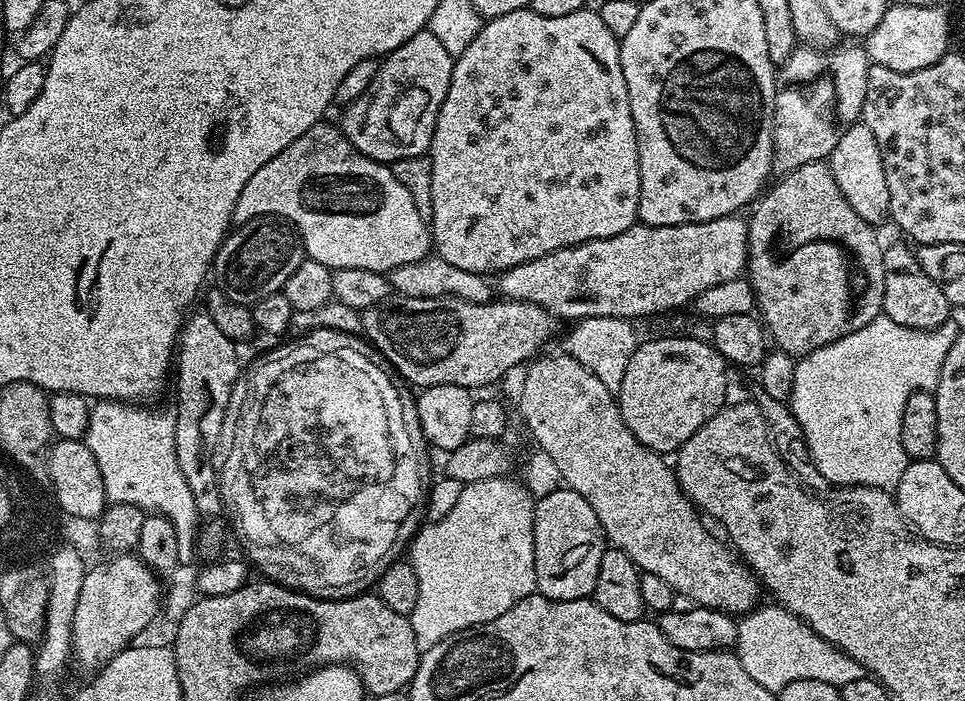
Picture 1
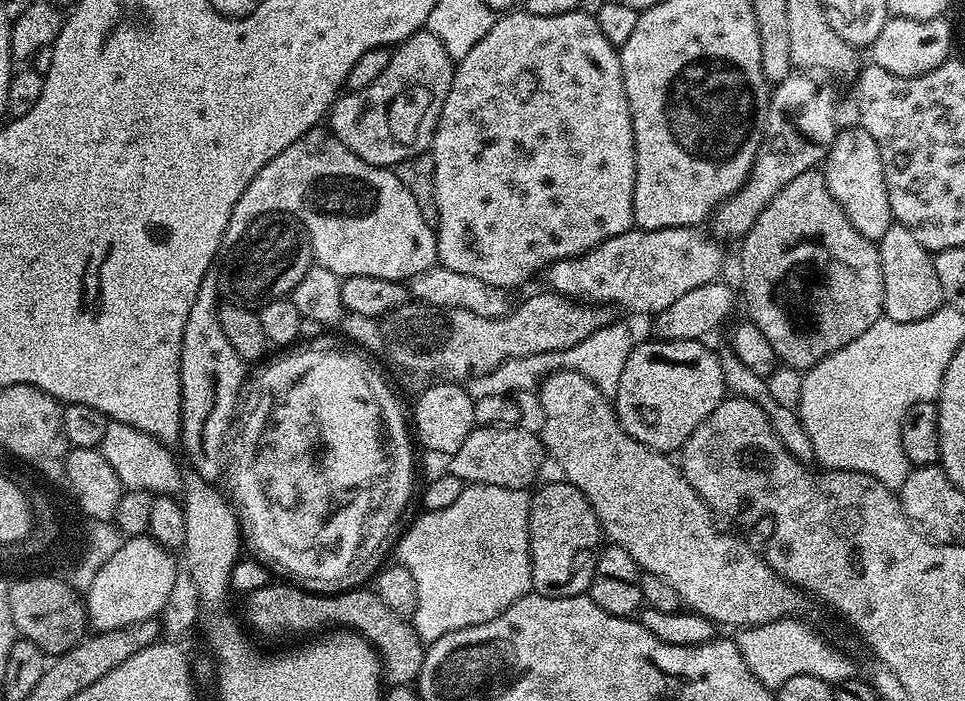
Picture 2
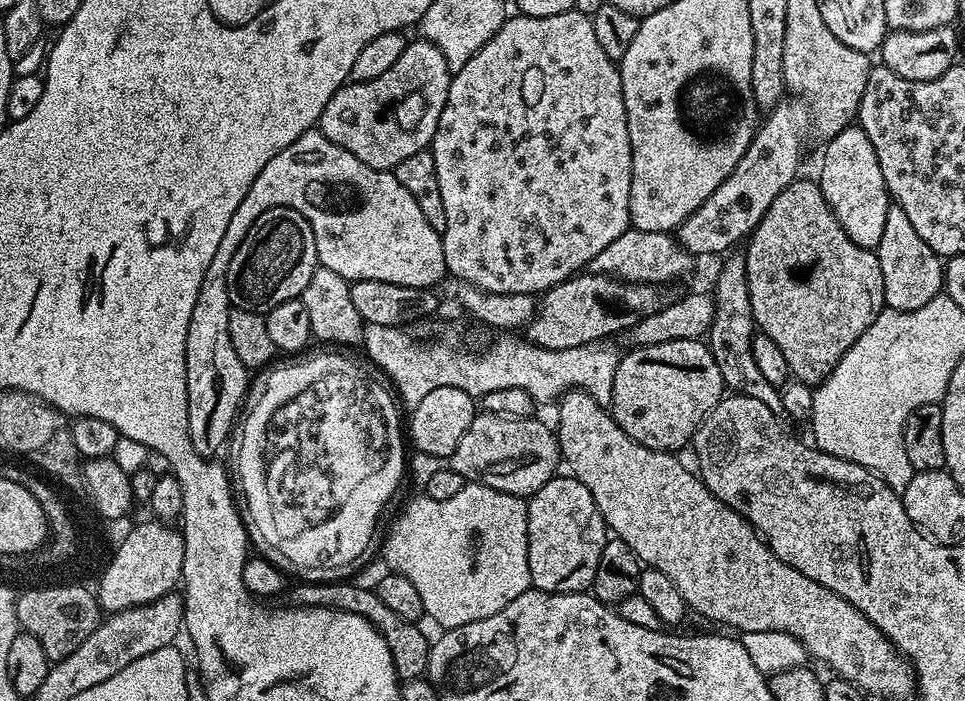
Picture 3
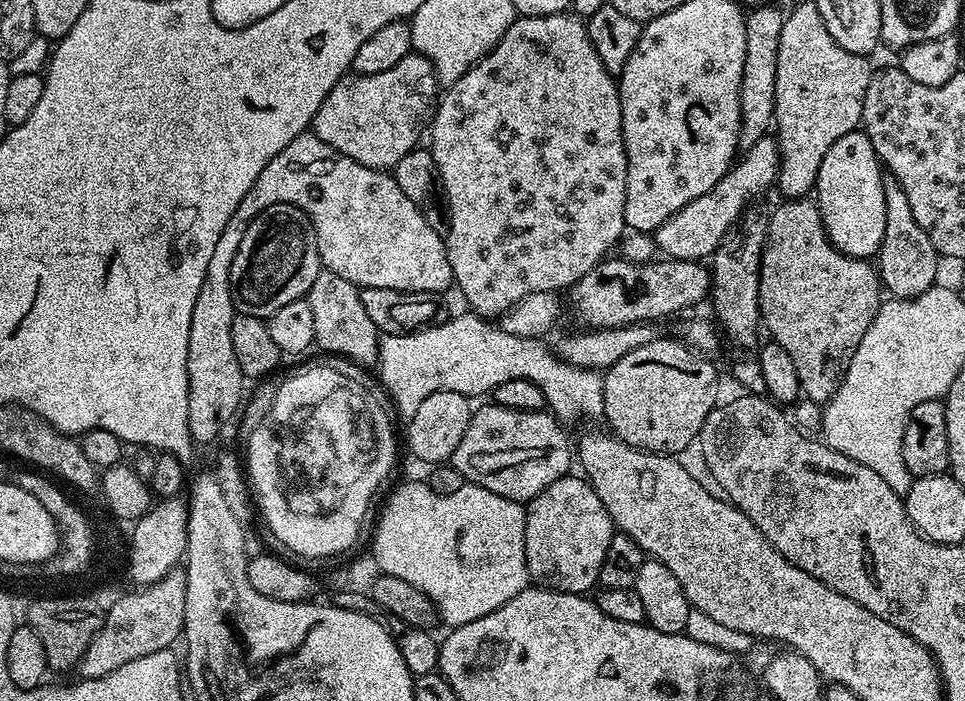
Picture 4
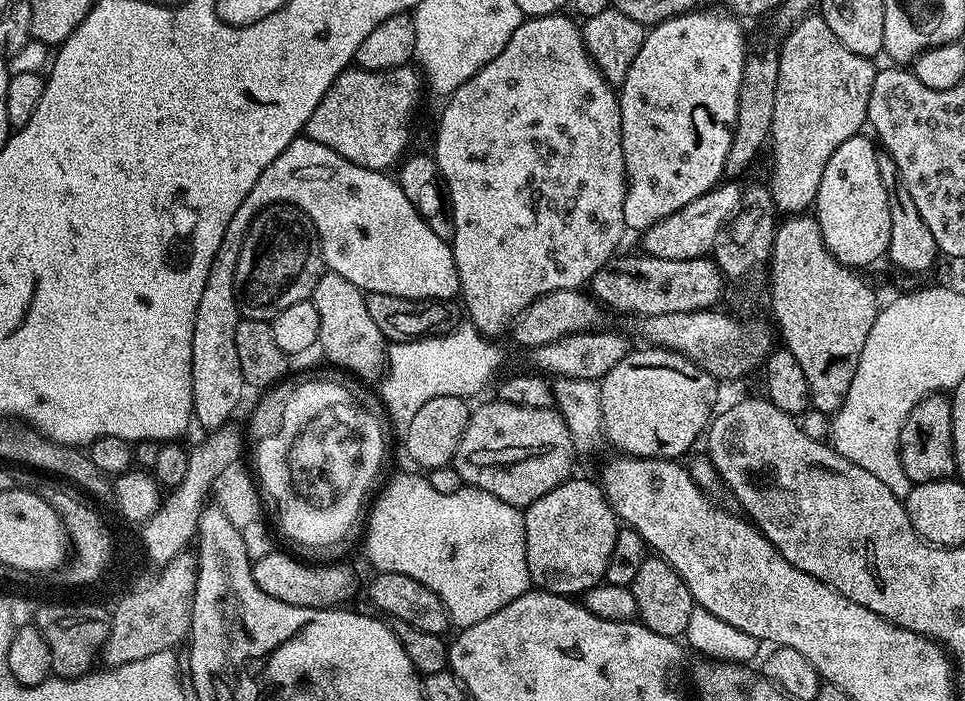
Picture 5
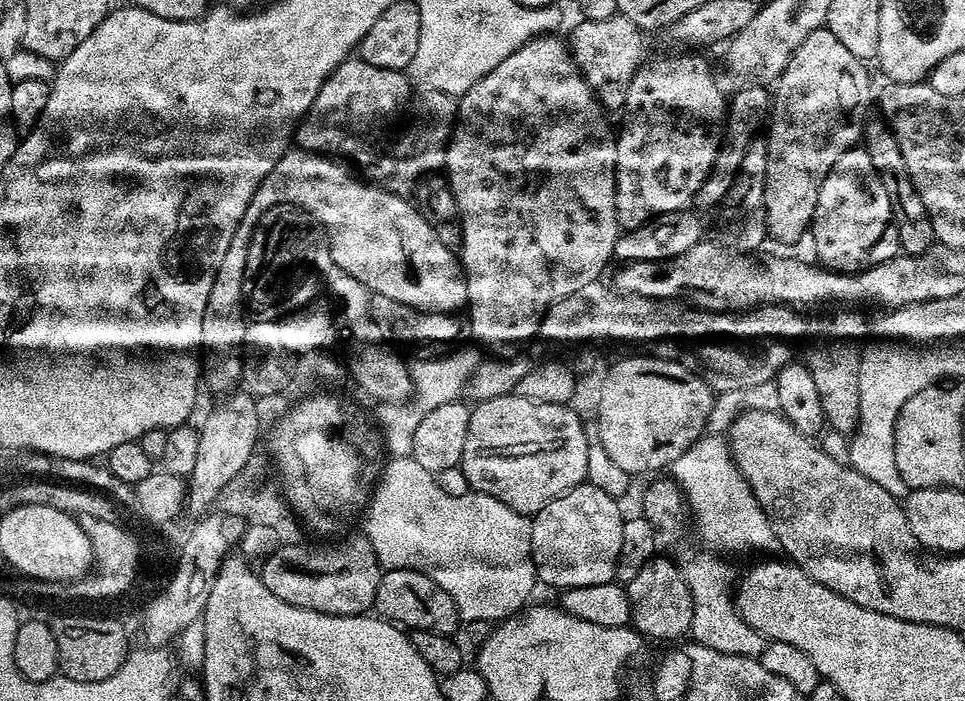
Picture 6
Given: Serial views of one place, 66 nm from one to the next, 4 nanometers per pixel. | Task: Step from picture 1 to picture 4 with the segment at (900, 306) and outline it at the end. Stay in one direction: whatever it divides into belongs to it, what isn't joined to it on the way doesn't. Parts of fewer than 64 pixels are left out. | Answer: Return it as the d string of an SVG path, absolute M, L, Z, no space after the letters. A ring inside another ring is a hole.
M889 171L884 172L882 190L886 198L886 234L882 238L882 246L878 253L878 275L881 285L889 297L898 300L909 300L937 283L936 260L938 253L930 242L926 230L918 226L914 218L914 210L910 210L910 198L902 190L902 186Z

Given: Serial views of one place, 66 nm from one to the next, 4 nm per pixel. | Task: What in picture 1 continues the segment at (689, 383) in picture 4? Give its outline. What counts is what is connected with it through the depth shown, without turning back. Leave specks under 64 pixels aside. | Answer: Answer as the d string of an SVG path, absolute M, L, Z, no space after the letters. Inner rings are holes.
M664 336L661 340L637 343L634 358L626 366L626 375L618 393L620 413L625 426L634 434L639 444L661 454L675 453L700 427L720 409L725 407L729 365L711 343L700 340L683 340L680 336Z

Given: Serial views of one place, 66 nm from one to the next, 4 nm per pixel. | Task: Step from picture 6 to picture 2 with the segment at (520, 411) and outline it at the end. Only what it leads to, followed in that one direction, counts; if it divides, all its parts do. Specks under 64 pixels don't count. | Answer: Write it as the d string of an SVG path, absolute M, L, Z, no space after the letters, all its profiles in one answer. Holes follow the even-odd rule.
M476 426L466 440L462 442L458 452L454 453L447 461L447 471L468 484L493 484L494 486L506 486L507 488L528 488L537 483L537 481L535 482L536 475L539 474L544 460L546 464L544 446L535 431L527 432L524 426L505 426L503 428Z

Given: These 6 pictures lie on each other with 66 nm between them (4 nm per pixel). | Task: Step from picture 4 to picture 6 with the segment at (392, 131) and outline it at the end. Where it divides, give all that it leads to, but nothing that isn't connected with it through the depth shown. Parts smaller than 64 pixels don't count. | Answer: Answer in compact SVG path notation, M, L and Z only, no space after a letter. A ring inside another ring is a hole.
M359 58L343 60L324 77L312 104L296 125L295 147L332 158L349 156L367 165L377 155L376 147L388 128L388 119L399 110L404 99L409 99L408 84L409 77L403 71L372 66Z

